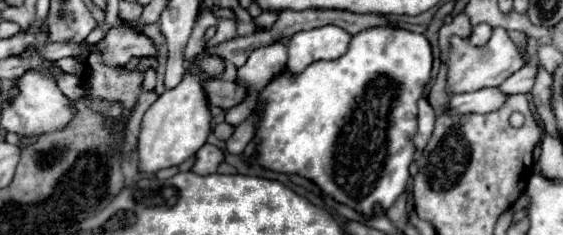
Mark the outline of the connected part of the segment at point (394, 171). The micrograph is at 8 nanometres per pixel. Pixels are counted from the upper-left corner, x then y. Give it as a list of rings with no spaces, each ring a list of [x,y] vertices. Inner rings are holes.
[[[373,27],[353,35],[349,51],[335,61],[315,61],[301,73],[281,71],[257,97],[259,115],[255,147],[259,161],[279,173],[295,173],[313,181],[323,193],[363,215],[373,215],[373,207],[391,207],[405,191],[409,165],[415,155],[413,137],[417,133],[417,101],[431,79],[431,47],[425,35],[407,29]]]

